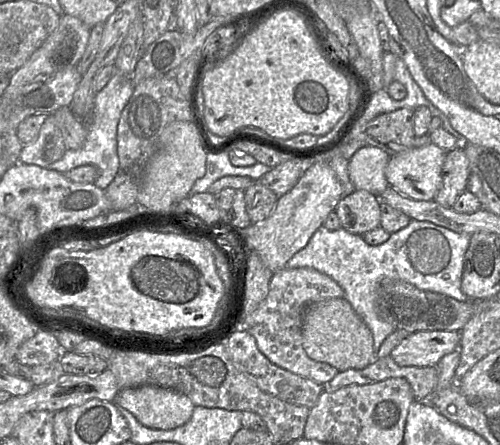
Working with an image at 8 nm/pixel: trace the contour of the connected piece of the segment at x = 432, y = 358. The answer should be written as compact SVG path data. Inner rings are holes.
M418 331L409 334L390 356L400 366L437 366L444 356L460 349L460 344L460 332Z

